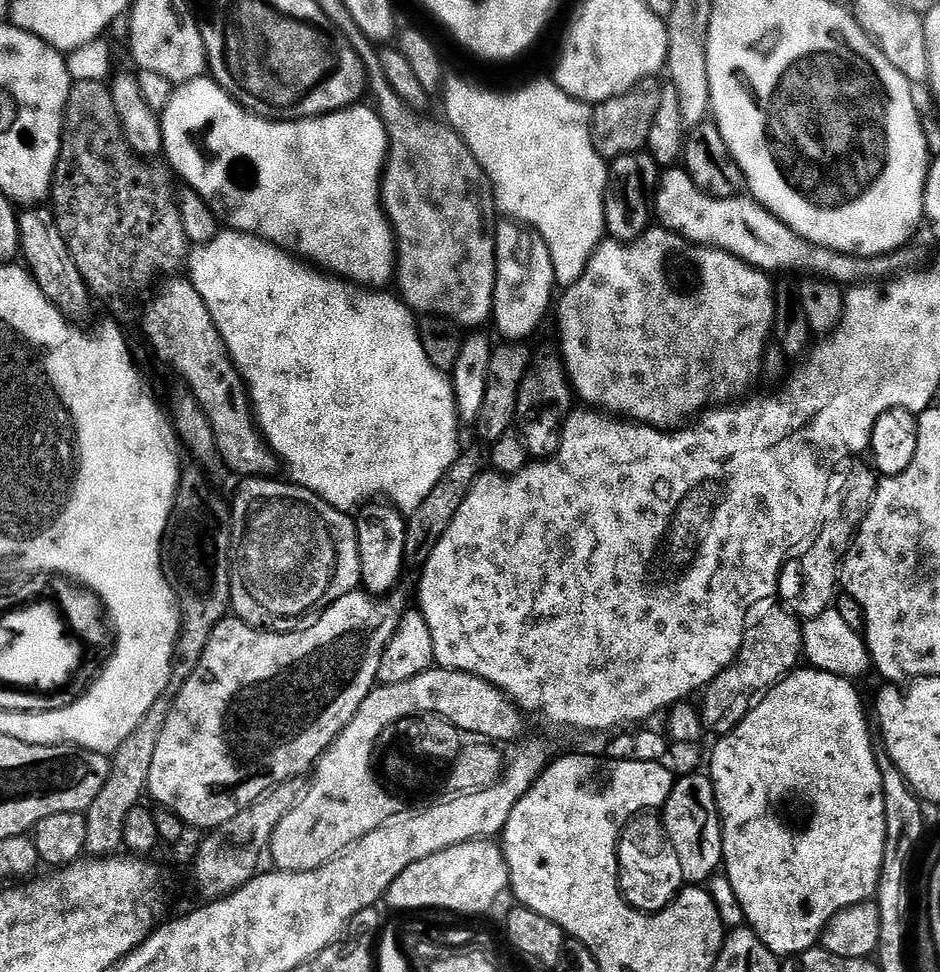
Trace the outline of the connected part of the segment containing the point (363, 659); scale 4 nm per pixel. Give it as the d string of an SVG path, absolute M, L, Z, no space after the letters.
M348 590L343 594L340 594L340 597L337 598L336 601L333 602L332 605L329 606L328 609L325 610L324 613L321 614L320 620L316 620L313 622L309 628L300 628L297 632L263 632L260 628L251 628L248 624L243 624L240 620L232 620L233 618L225 618L222 623L216 629L212 631L212 641L208 643L208 648L204 652L204 656L200 659L200 663L195 665L192 677L189 678L188 681L184 684L184 689L180 692L180 697L176 700L176 705L172 708L172 713L168 716L168 721L164 724L164 732L162 728L162 735L156 741L156 749L154 750L154 762L152 763L152 769L150 770L150 774L148 775L148 787L146 789L147 795L150 797L153 796L154 799L157 800L161 805L159 806L161 809L172 812L173 815L177 817L177 819L181 820L184 825L186 825L189 829L192 828L204 828L203 830L215 830L220 828L226 822L230 822L230 818L234 818L238 814L242 814L242 810L246 810L251 806L251 804L256 803L256 801L262 799L262 797L267 796L269 792L274 788L280 787L281 784L286 784L292 781L295 781L296 776L300 776L304 771L311 769L313 765L319 761L320 757L327 752L328 747L330 747L333 742L340 737L340 735L345 731L344 728L348 723L351 722L352 719L355 718L356 715L360 712L360 707L363 706L364 703L369 703L370 697L373 695L374 689L377 687L379 678L380 678L380 663L382 662L382 658L384 657L384 652L388 648L388 643L392 640L392 635L396 633L396 627L400 624L400 618L402 615L402 608L399 608L398 605L395 604L394 601L388 600L383 604L381 597L376 594L369 594L364 590Z

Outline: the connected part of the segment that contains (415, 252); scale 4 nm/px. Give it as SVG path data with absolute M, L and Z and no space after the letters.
M389 86L377 90L374 104L388 128L390 141L382 175L382 203L398 241L399 295L417 314L433 312L436 316L449 316L454 323L464 328L480 328L487 320L489 323L493 319L492 307L496 293L498 212L494 207L492 183L460 133L452 131L447 123L439 124L423 116L426 115L423 111L400 100L397 92Z

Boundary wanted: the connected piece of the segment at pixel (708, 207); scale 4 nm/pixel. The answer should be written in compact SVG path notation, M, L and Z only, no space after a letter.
M673 166L661 175L660 183L656 190L654 201L654 212L659 223L670 232L677 232L685 240L691 240L694 244L705 244L708 248L717 248L723 252L729 252L732 256L737 256L739 260L745 260L752 268L758 268L765 274L772 272L784 272L792 274L796 272L816 272L817 277L825 281L841 286L852 286L860 282L883 281L885 278L895 277L905 270L911 269L916 260L916 256L909 250L897 250L887 256L845 256L842 252L832 252L828 248L820 248L817 244L811 244L809 240L803 240L794 230L790 230L768 209L758 203L758 201L741 194L717 200L715 196L709 196L703 192L692 180L692 176L680 166Z

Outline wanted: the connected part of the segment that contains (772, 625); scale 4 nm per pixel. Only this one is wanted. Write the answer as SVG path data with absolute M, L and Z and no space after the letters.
M783 611L768 612L756 625L753 623L744 633L744 645L740 648L739 656L728 667L723 668L708 683L707 688L703 689L704 705L699 705L698 711L703 727L709 733L712 731L716 732L715 734L727 734L733 728L737 728L742 722L742 718L746 718L748 711L754 707L769 688L780 683L789 672L797 671L798 665L802 660L802 651L804 648L802 624L791 611Z

